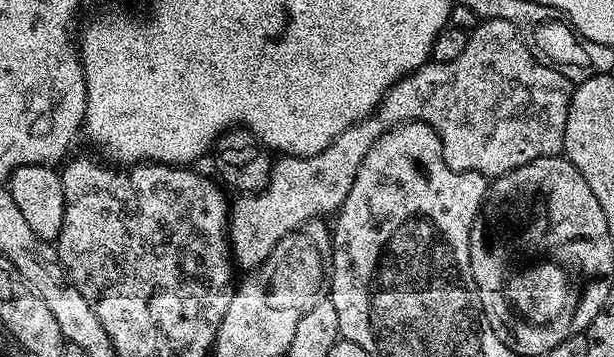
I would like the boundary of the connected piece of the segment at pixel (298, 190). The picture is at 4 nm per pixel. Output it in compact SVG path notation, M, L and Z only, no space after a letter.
M505 19L480 20L478 25L475 26L472 31L468 32L465 51L461 51L461 55L457 55L457 59L449 59L449 63L428 60L427 64L419 69L415 69L408 77L402 77L401 80L384 95L374 113L368 115L363 121L357 122L353 127L341 131L341 135L337 135L337 139L333 139L333 143L329 143L329 147L325 147L325 151L321 151L317 155L309 155L308 157L280 156L278 158L279 161L276 160L274 164L272 164L267 186L259 193L249 193L240 196L238 198L239 202L237 202L236 205L234 202L233 208L230 210L229 244L231 246L234 264L238 266L238 268L240 265L243 271L255 269L267 258L269 251L273 251L273 247L277 247L279 240L285 235L292 233L298 225L303 225L306 221L323 219L328 215L334 214L345 203L345 195L349 195L349 187L353 187L353 179L357 175L357 171L361 167L361 163L365 159L369 147L373 147L373 143L382 133L388 133L389 130L391 130L391 126L405 121L420 121L429 127L433 127L433 131L441 139L443 162L453 171L477 171L481 176L488 179L501 177L504 173L513 171L533 159L560 156L560 154L563 153L563 144L565 143L565 123L567 122L567 108L571 102L572 88L573 82L571 82L568 77L561 75L561 71L557 71L553 66L540 61L539 58L532 53L531 48L524 43L523 38L519 36L519 33L513 27L513 23L505 23Z

